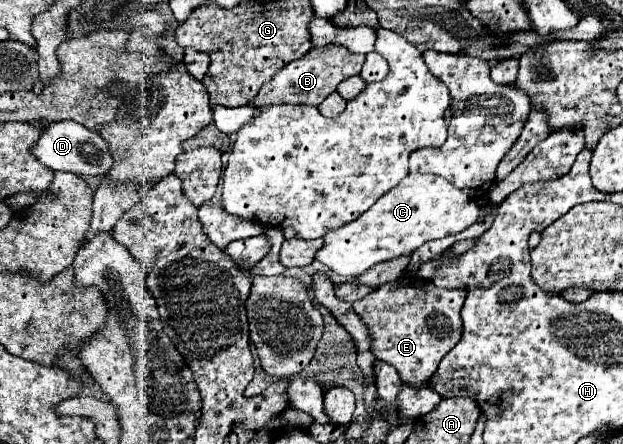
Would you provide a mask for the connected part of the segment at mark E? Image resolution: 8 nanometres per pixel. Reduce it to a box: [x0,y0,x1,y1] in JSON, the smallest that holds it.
[354,274,466,384]

